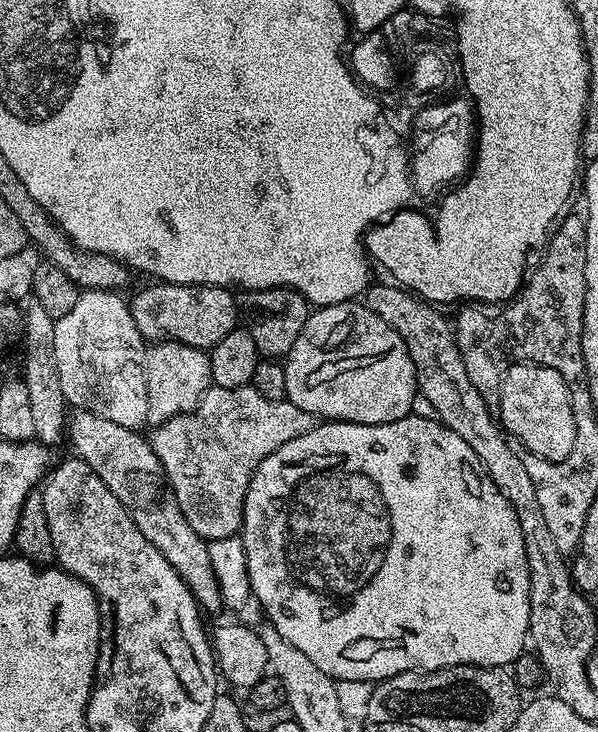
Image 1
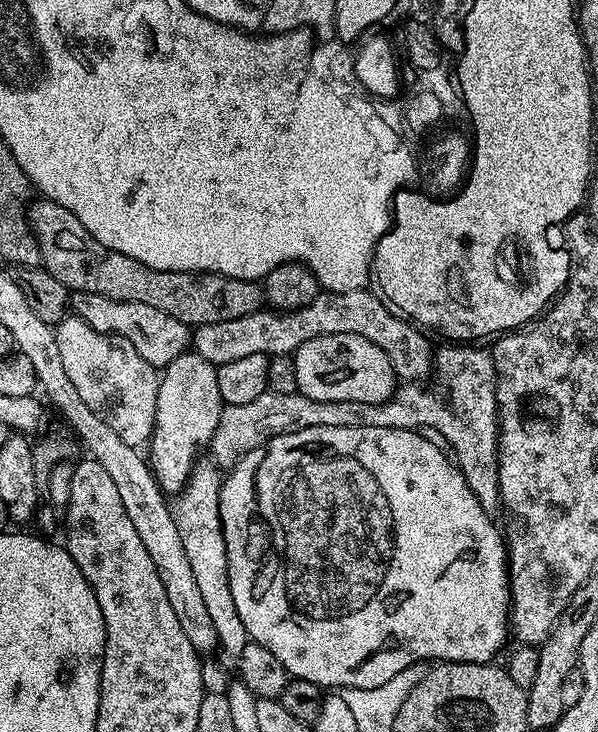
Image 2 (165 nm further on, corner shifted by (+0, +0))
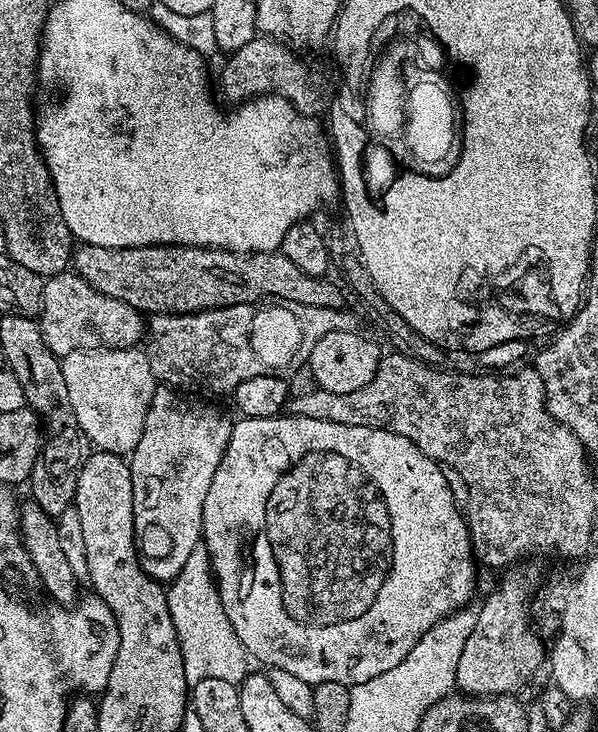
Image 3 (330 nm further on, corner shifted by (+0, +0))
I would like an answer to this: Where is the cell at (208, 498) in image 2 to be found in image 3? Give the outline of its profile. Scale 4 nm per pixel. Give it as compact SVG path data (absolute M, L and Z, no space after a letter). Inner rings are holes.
M201 544L194 548L166 591L188 684L191 686L204 678L213 678L238 686L250 671L250 657L226 617L212 571L212 560L205 546Z

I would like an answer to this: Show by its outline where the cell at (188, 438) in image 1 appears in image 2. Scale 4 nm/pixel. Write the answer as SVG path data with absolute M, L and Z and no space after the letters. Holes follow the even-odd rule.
M448 346L435 353L434 376L444 383L448 391L448 400L443 400L436 392L424 388L420 382L404 382L397 387L392 396L381 404L367 404L366 402L318 402L303 396L299 390L290 394L278 394L274 391L266 391L258 394L254 402L246 402L246 406L227 405L222 410L222 418L218 422L218 430L214 434L210 445L210 452L216 455L215 463L221 469L231 470L241 458L250 450L262 446L272 436L280 436L284 432L297 432L310 426L350 426L361 428L362 426L378 426L379 428L411 428L413 430L428 430L433 428L440 432L439 439L454 453L455 463L460 472L466 478L473 494L478 502L489 514L495 513L495 508L501 507L500 498L500 462L498 449L502 439L500 426L500 406L496 403L496 367L492 361L491 351L480 349L480 346Z

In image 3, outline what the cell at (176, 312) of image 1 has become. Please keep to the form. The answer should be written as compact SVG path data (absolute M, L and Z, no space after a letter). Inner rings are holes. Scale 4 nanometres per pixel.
M72 270L44 280L38 323L46 346L61 358L71 352L134 348L146 336L146 320L137 308L94 290Z

